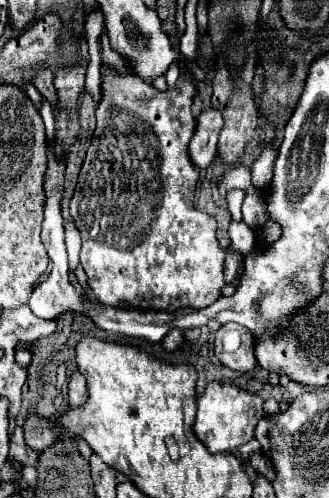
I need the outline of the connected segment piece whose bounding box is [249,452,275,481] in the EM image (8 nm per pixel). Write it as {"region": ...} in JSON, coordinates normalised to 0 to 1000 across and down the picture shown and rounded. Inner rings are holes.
{"region":[[[778,910],[760,922],[760,932],[772,944],[799,952],[815,964],[830,966],[836,962],[836,948],[827,940],[824,926],[799,910]]]}

